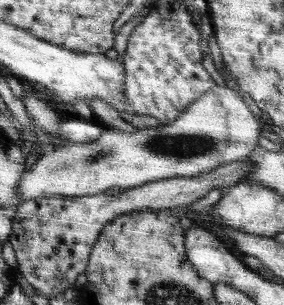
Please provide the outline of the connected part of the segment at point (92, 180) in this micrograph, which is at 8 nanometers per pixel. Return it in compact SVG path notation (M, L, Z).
M217 85L211 92L199 96L173 123L157 128L143 128L134 133L125 133L117 128L103 127L101 137L93 142L65 142L50 148L41 155L29 171L25 170L19 183L20 203L39 199L43 196L87 196L103 193L108 188L118 186L125 190L143 186L148 181L173 177L191 177L211 172L223 164L242 161L251 155L258 145L263 130L261 120L253 116L245 104L241 93L228 87Z

